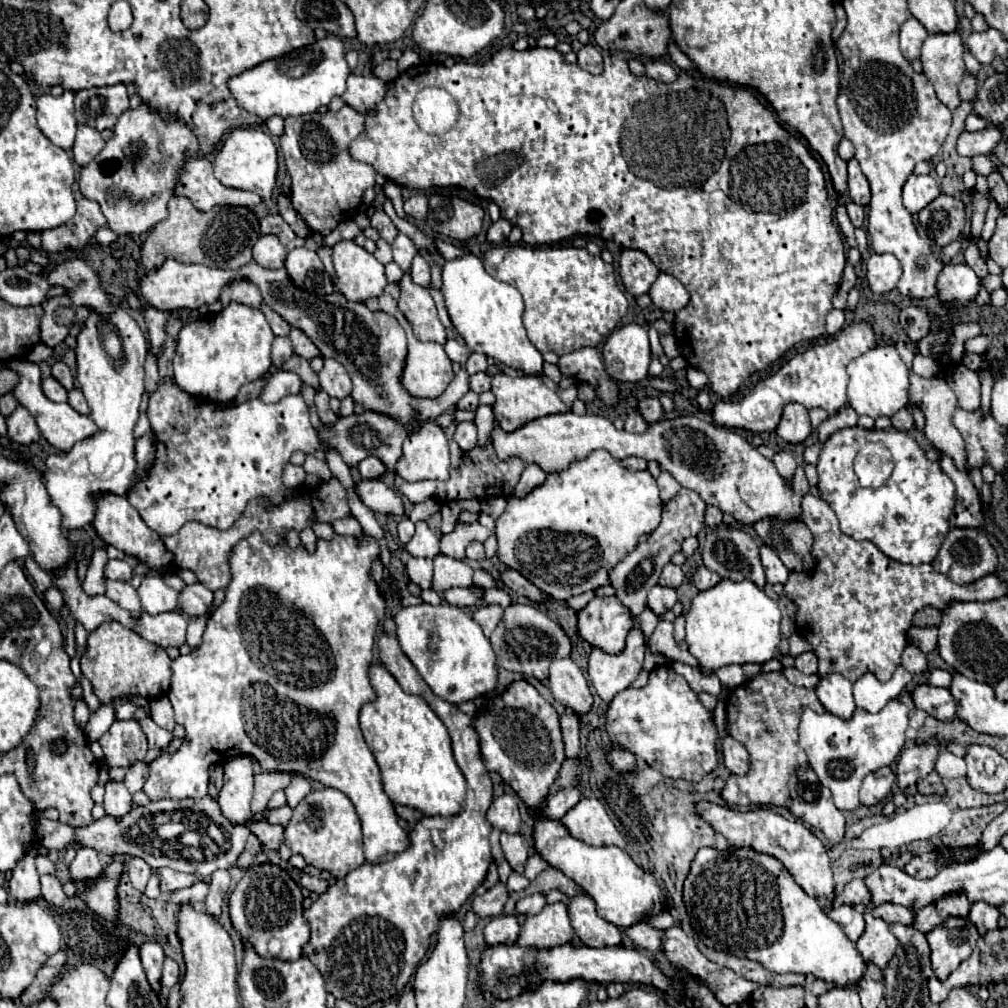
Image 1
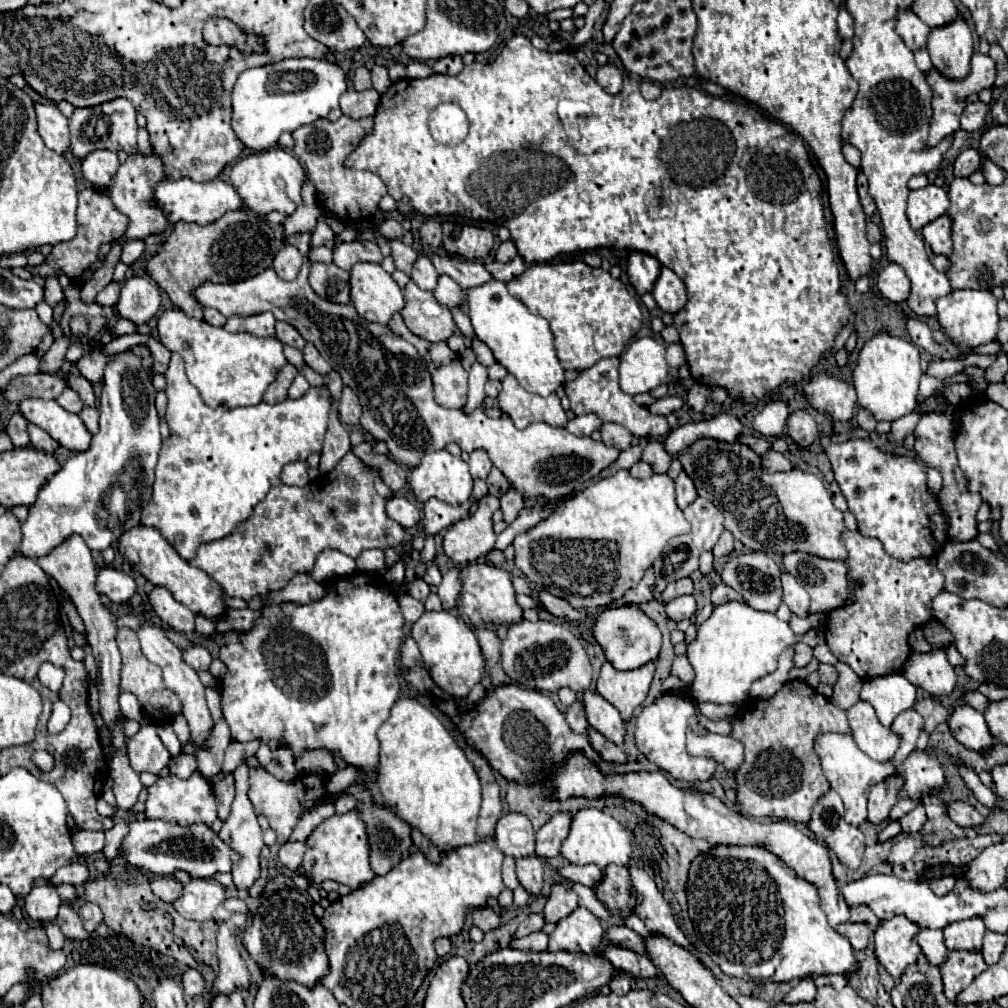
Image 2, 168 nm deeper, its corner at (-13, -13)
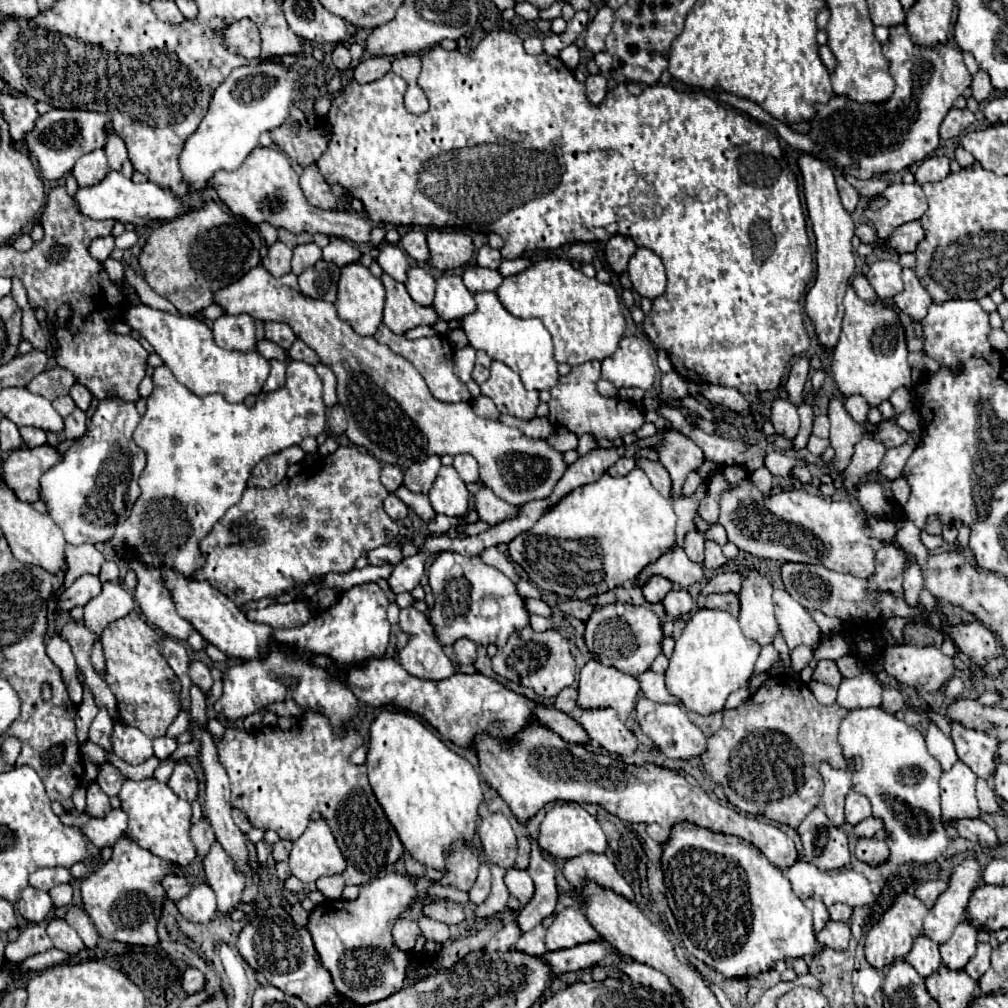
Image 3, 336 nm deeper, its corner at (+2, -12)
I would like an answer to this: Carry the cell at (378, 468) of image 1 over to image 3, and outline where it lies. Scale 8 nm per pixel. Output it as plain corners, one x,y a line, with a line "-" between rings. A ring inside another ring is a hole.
384,465
382,467
382,485
394,493
402,485
402,469
396,465

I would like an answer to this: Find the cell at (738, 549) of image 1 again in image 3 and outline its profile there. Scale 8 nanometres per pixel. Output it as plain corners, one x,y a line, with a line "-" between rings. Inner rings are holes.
750,569
744,573
744,585
738,593
740,597
740,627
744,635
756,641
760,647
770,645
778,635
780,627
774,615
772,603
772,585
758,571

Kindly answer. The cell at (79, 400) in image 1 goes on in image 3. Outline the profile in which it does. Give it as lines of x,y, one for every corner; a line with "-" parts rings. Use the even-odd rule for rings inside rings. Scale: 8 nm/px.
74,409
72,415
64,419
64,435
66,439
80,439
86,433
86,413
82,409

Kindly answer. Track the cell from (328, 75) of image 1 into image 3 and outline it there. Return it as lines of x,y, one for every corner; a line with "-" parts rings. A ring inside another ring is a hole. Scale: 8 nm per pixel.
270,61
238,67
230,73
230,77
214,91
206,117
198,129
188,135
178,157
180,171
192,193
204,191
218,169
238,169
248,153
258,147
258,137
284,123
294,99
304,99
304,91
296,85
296,79
298,73
294,69

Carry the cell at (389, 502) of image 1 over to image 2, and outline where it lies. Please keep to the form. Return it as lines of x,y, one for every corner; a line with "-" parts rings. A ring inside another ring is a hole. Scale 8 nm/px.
393,496
387,500
385,504
387,516
391,520
395,520
397,524
401,524
403,528
415,528
419,524
419,510
415,504
411,504
409,500
401,498
401,496

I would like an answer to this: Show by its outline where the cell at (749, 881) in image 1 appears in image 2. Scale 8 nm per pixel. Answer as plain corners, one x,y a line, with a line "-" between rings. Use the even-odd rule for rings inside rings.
715,846
711,854
699,854
689,868
687,900
699,950
709,954
727,976
753,982
767,982
767,978
773,982
791,982
821,974
849,976
855,972
855,950
845,936
829,926
819,906
817,888
761,846

